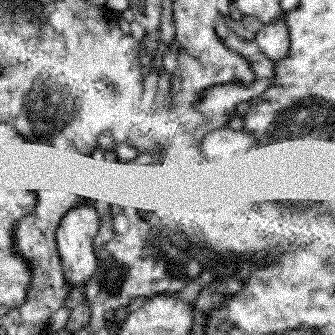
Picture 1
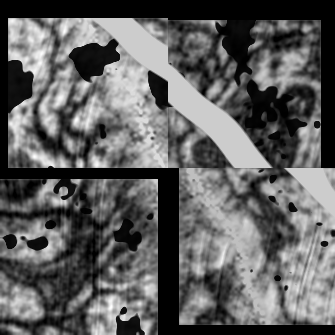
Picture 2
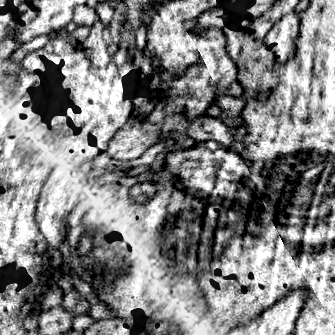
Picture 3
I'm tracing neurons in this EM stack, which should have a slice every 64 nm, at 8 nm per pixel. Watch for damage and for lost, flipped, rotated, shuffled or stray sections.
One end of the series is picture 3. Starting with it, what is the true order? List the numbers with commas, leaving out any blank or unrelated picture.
3, 1, 2

